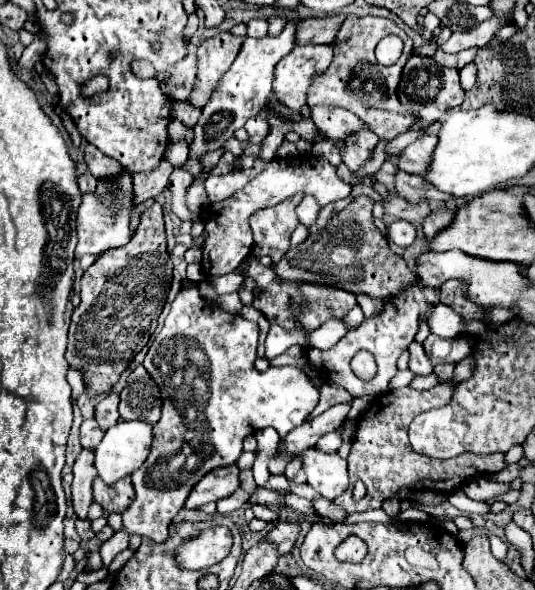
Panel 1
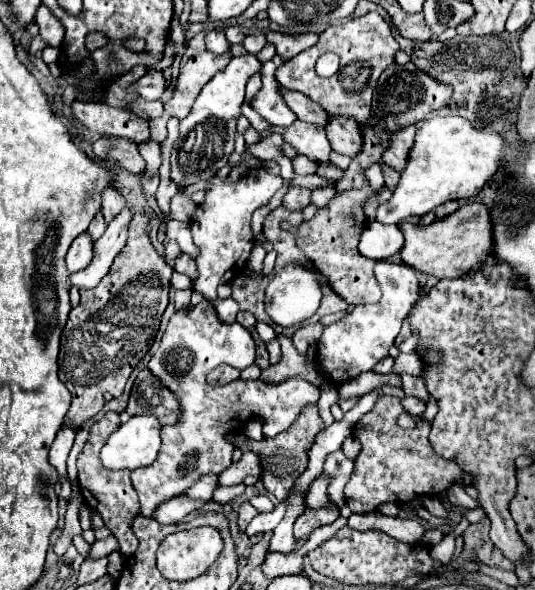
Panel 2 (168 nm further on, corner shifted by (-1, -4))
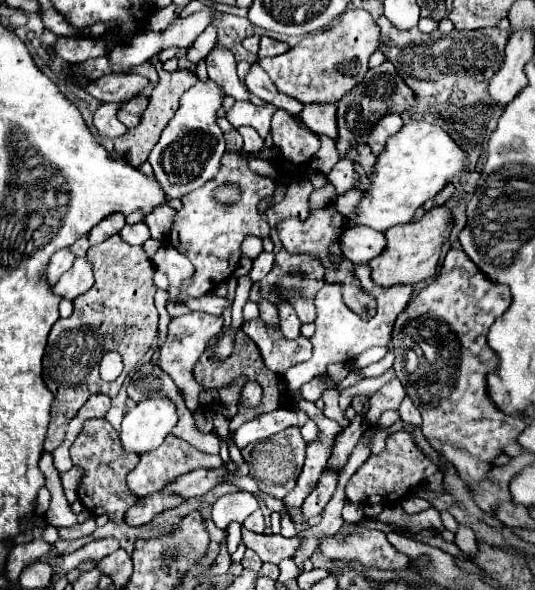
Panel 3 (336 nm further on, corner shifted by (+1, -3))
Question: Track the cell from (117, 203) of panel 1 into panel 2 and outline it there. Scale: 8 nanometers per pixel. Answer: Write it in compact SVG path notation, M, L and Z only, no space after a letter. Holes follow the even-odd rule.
M83 232L75 238L67 252L67 268L69 272L77 272L81 268L87 268L89 260L93 260L93 238L87 232Z

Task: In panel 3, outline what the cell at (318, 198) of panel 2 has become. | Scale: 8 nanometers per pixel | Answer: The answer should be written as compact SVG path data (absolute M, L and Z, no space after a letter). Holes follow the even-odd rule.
M341 159L341 161L331 169L331 173L327 175L327 179L333 181L333 185L337 187L337 193L343 195L345 191L349 191L349 189L355 185L353 175L355 175L353 161L349 161L349 159Z

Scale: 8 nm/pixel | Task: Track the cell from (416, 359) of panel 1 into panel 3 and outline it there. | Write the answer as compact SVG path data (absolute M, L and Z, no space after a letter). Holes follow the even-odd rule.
M409 397L403 399L403 403L401 403L401 407L399 407L399 415L401 415L401 419L403 419L405 423L409 423L409 425L413 425L413 427L419 427L419 425L421 425L421 413L419 413L419 409L411 403Z

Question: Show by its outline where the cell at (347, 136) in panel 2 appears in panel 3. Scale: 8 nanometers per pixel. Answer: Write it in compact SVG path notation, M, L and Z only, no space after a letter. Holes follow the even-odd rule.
M331 103L303 105L303 113L299 117L313 133L323 133L323 135L329 135L331 139L337 137L337 107L335 105Z

